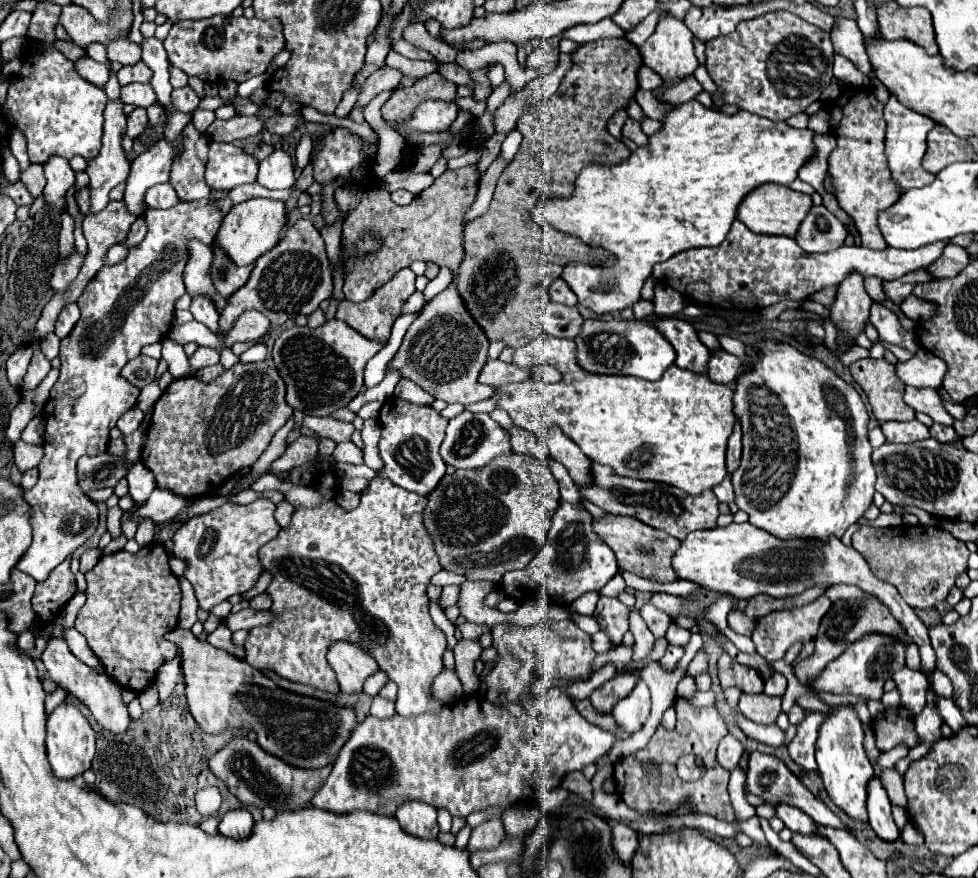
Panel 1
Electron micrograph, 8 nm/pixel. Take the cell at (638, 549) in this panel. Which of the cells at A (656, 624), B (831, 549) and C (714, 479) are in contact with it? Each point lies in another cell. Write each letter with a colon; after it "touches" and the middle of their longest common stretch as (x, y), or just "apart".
A: apart
B: touches (671, 561)
C: apart

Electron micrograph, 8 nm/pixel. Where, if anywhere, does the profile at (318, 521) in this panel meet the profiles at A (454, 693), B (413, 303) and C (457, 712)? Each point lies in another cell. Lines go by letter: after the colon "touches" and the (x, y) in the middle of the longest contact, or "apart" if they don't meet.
A: touches (432, 690)
B: apart
C: touches (420, 714)

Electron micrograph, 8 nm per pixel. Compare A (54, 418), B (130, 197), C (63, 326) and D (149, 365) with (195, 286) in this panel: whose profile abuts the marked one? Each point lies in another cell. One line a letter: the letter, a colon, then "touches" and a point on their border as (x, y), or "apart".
A: touches (189, 259)
B: apart
C: apart
D: apart

